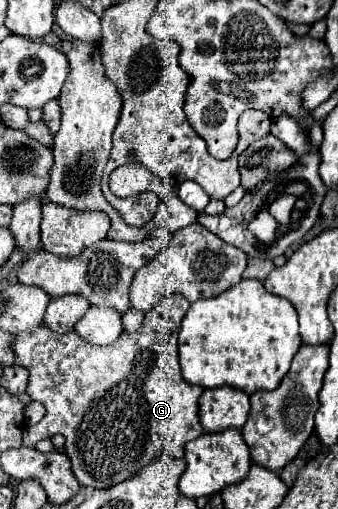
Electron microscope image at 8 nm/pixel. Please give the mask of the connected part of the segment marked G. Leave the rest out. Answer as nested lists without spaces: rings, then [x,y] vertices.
[[[170,295],[158,307],[146,313],[144,325],[138,331],[124,331],[114,343],[106,347],[90,345],[74,331],[58,335],[46,325],[38,327],[34,333],[16,337],[16,357],[20,365],[24,365],[30,373],[26,393],[32,401],[42,403],[46,409],[46,415],[38,425],[26,427],[22,445],[34,447],[40,439],[62,433],[66,437],[64,451],[72,463],[76,479],[84,487],[94,489],[108,489],[112,485],[118,485],[120,481],[130,479],[160,453],[166,452],[177,459],[183,458],[184,445],[204,433],[198,417],[198,397],[204,389],[184,383],[176,351],[180,319],[184,319],[188,307],[190,303],[182,295]]]

